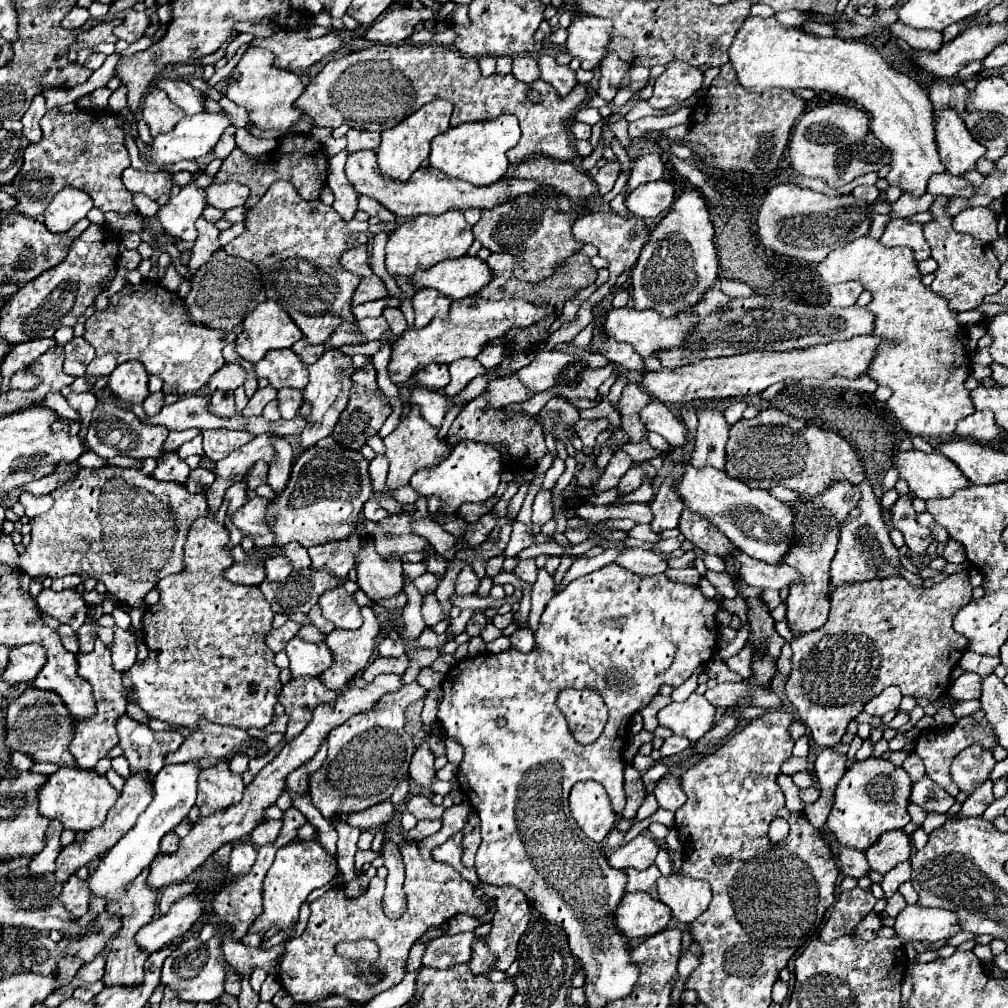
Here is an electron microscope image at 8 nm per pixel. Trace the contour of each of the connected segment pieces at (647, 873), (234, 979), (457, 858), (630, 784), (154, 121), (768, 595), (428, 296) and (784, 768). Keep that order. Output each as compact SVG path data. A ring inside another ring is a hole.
M655 864L649 866L647 870L627 868L625 874L629 876L629 880L627 880L627 888L625 888L627 892L637 892L637 890L641 890L641 892L647 892L647 894L651 894L653 898L657 898L655 882L657 882L657 878L661 876L661 872L657 870Z
M228 973L226 976L224 988L225 992L229 992L231 996L237 996L239 992L241 992L241 978L239 976L235 976L233 973Z
M459 832L459 834L455 834L455 836L451 836L447 842L443 842L441 846L437 846L437 848L433 848L433 852L431 852L431 856L433 856L433 860L437 860L437 862L445 862L445 864L449 864L449 866L453 866L461 876L465 876L465 880L469 880L471 884L477 884L479 882L479 876L475 874L475 867L473 868L465 868L463 864L461 864L461 840L463 840L463 834Z
M631 764L625 766L625 794L627 794L627 804L623 810L623 818L633 820L639 806L645 802L647 792L645 792L645 784L641 782L641 772L637 772Z
M151 90L145 94L143 98L143 120L147 122L151 136L159 136L169 132L183 116L185 112L181 108L177 108L161 90Z
M767 589L763 591L762 594L763 602L769 607L770 610L775 609L780 604L785 603L780 595L778 590Z
M421 288L413 294L411 304L415 308L415 324L413 328L425 328L433 318L447 318L449 314L449 298L433 288Z
M789 756L789 758L781 764L781 772L783 772L783 774L793 774L793 772L801 772L801 770L807 770L807 758Z

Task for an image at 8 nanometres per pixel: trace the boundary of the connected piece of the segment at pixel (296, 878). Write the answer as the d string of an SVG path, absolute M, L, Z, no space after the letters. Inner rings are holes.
M293 840L287 846L279 848L275 854L275 862L269 868L263 880L263 912L249 926L249 934L267 932L269 928L289 928L299 918L299 906L307 900L307 896L325 884L337 874L337 862L331 854L327 854L317 840L301 842Z

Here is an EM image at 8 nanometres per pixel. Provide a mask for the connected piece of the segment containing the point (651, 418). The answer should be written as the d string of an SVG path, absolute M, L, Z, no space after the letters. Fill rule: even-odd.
M651 400L645 408L639 410L639 418L647 430L661 434L671 446L683 448L687 444L687 428L675 418L671 408Z

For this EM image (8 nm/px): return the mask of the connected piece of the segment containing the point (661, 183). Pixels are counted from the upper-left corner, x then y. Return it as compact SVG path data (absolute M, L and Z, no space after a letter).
M657 180L637 186L637 190L625 198L625 206L633 216L655 218L669 210L674 198L674 185L665 180Z

